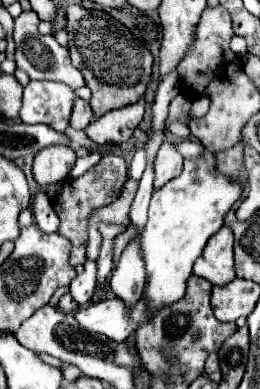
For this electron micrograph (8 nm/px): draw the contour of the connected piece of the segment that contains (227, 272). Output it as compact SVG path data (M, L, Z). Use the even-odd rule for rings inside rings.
M228 226L216 232L208 240L200 258L194 262L194 274L206 278L216 286L224 286L232 282L232 278L236 276L234 260L232 260L232 242L234 242L234 234Z

